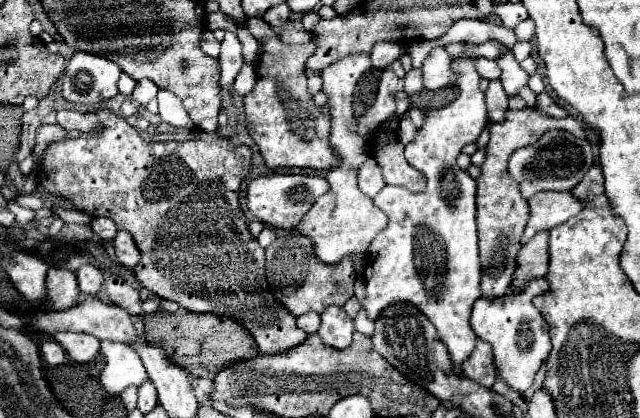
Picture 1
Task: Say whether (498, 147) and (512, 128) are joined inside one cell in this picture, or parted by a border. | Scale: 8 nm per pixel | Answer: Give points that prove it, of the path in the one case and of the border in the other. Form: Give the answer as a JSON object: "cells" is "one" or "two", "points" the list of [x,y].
{"cells":"one","points":[[509,140]]}

